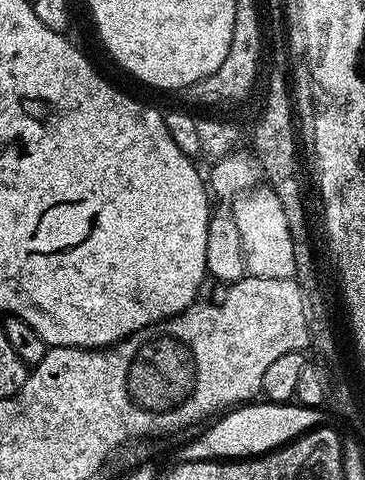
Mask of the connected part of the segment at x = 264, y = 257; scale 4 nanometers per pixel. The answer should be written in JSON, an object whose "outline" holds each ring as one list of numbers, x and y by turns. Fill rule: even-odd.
{"outline":[[250,193,243,196,232,210,236,217,236,226,240,228,240,245,244,245,244,261,250,275,265,279,292,279,293,245,288,229,288,220,284,217,284,208,274,193,258,195]]}

